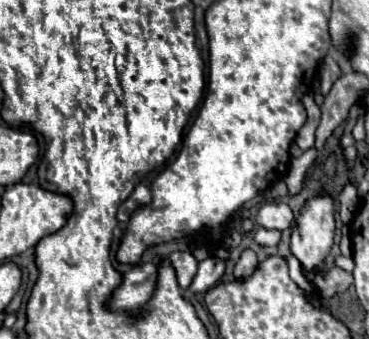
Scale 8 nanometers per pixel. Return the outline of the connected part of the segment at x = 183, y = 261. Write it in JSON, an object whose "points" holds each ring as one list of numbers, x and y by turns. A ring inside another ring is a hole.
{"points":[[175,251,175,253,171,253,167,259,169,259,171,267,175,269,179,287,181,287,181,289,187,289,189,283,191,283,191,279,195,277,195,269,197,269,195,257,193,257,189,251]]}

